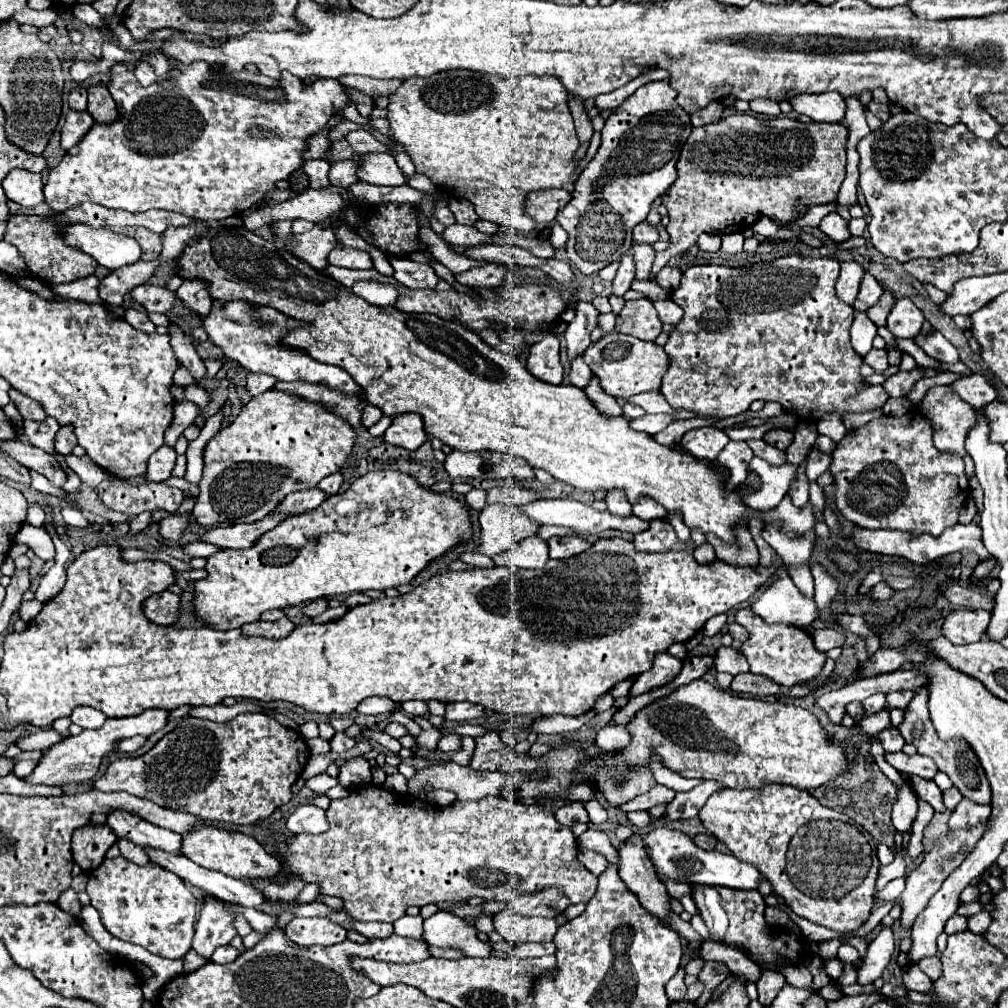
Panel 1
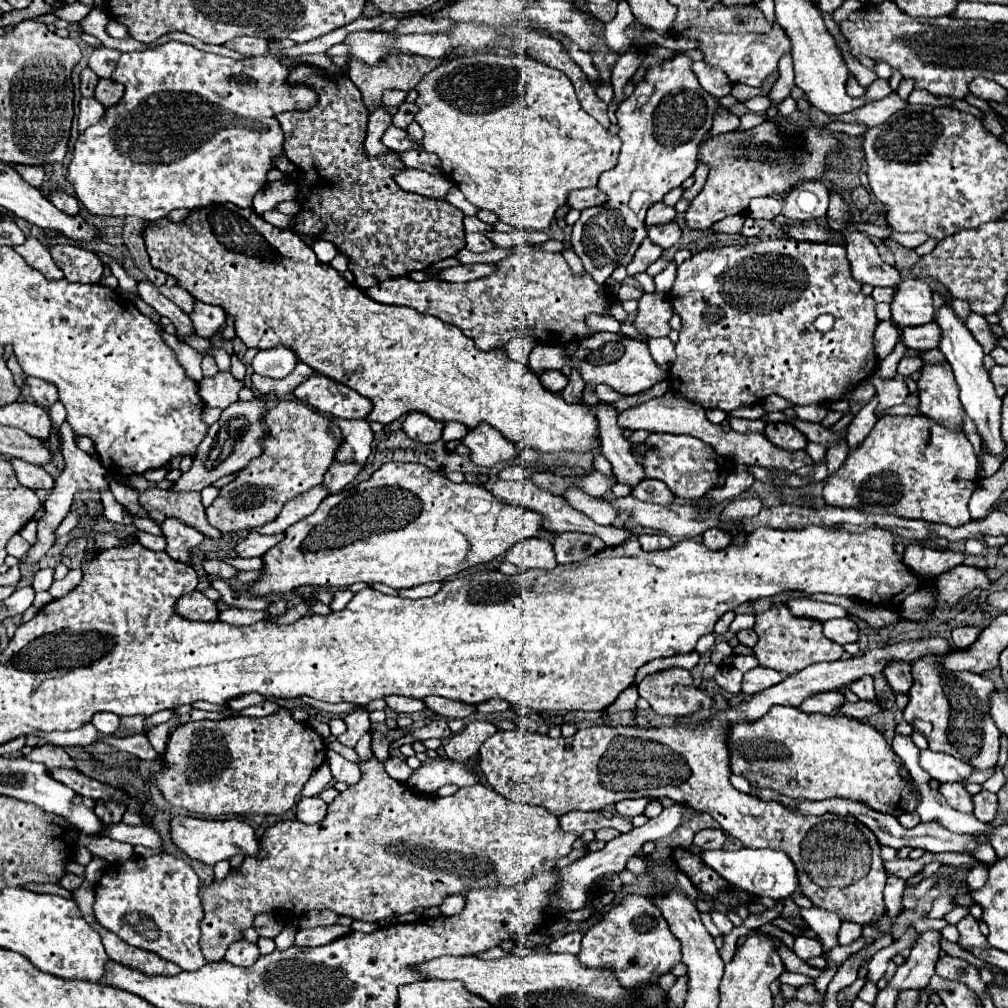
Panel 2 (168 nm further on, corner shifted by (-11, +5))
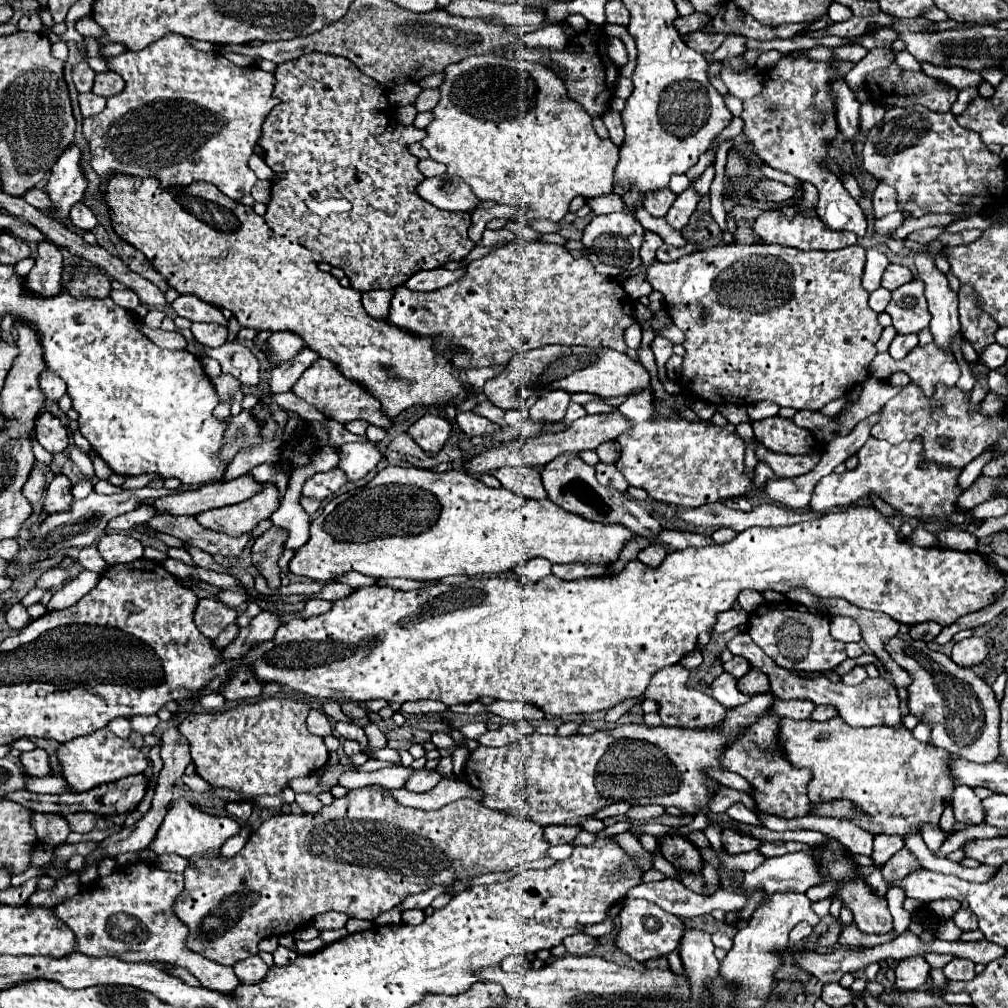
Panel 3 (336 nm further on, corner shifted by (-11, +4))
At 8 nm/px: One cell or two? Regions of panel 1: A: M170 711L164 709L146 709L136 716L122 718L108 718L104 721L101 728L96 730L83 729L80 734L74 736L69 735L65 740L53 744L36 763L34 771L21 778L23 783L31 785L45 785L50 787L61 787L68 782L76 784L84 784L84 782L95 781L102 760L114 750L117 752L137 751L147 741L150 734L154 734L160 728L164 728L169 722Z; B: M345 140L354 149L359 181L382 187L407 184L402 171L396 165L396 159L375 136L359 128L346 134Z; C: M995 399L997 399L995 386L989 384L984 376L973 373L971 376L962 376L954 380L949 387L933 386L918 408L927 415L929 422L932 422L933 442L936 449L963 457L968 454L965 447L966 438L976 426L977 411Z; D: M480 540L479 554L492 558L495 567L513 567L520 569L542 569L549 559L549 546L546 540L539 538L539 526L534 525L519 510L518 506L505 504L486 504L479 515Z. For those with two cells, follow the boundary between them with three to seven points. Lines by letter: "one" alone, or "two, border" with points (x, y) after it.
A: two, border (146, 737), (144, 735), (122, 737), (113, 745), (115, 749)
B: two, border (386, 151), (370, 150), (356, 156)
C: two, border (948, 387), (962, 399), (976, 411)
D: two, border (535, 535), (524, 537), (509, 549), (497, 553), (492, 558)

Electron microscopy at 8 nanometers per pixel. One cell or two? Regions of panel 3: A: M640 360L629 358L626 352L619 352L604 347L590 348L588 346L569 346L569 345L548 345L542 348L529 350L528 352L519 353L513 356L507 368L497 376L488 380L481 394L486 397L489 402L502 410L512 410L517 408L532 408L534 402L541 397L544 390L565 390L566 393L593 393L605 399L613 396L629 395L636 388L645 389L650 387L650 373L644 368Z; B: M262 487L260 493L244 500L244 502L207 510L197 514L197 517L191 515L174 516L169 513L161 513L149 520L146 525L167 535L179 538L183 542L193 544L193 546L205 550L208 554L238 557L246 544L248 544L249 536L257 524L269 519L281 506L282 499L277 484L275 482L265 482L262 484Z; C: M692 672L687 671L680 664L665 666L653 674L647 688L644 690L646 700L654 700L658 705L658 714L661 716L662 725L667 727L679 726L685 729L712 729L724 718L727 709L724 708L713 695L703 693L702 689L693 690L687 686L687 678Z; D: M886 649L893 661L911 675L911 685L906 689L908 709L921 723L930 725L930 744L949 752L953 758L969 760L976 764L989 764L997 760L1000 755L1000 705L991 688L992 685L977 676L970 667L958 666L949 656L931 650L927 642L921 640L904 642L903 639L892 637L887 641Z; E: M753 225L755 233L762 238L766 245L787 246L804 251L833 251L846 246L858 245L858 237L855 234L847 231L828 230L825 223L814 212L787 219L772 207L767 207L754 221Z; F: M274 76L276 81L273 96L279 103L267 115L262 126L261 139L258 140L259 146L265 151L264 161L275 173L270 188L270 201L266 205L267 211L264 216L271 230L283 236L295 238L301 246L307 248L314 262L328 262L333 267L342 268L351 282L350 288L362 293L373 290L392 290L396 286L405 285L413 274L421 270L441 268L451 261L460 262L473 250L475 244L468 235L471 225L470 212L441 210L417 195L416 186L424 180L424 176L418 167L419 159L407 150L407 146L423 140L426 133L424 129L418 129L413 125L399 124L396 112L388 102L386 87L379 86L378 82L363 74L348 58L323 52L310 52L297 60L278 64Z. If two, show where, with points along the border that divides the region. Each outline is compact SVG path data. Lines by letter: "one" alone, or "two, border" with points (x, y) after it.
A: one
B: two, border (196, 517), (202, 525), (215, 531), (233, 535), (242, 533), (249, 535)
C: one
D: one
E: one
F: one

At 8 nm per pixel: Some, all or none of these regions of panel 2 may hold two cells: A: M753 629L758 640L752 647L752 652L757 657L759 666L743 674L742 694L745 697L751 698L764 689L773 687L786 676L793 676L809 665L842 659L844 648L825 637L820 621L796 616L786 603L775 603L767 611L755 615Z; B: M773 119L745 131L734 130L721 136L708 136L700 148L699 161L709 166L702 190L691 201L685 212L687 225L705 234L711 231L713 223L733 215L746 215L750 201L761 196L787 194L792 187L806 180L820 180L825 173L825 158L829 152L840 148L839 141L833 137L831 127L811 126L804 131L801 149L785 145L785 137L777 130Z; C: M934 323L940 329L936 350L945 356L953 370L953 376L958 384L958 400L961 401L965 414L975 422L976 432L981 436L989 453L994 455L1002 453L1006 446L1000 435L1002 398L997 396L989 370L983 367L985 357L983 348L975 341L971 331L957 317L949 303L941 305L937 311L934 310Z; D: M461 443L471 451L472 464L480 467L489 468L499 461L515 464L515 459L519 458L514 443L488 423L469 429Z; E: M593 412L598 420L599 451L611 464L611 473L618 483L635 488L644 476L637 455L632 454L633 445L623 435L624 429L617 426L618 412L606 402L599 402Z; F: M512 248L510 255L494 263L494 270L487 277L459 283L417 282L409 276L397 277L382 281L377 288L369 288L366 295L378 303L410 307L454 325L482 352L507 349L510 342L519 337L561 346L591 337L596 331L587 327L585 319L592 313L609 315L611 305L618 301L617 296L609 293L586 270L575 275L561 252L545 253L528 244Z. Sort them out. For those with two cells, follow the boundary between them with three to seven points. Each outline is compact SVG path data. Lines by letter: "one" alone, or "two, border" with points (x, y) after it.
A: two, border (759, 666), (767, 666), (777, 670), (784, 677)
B: one
C: one
D: one
E: one
F: one

